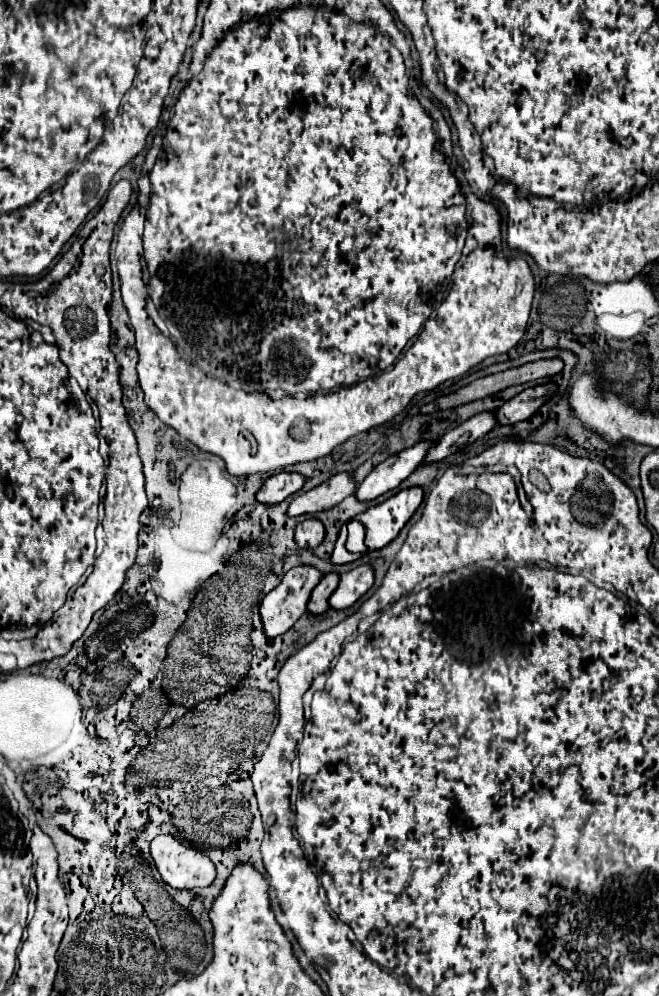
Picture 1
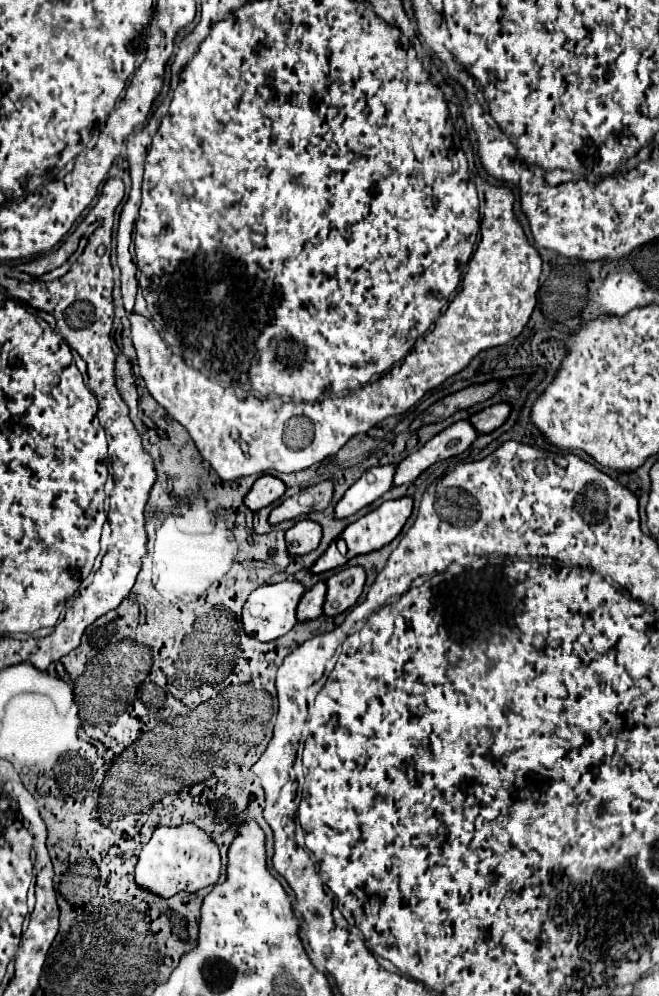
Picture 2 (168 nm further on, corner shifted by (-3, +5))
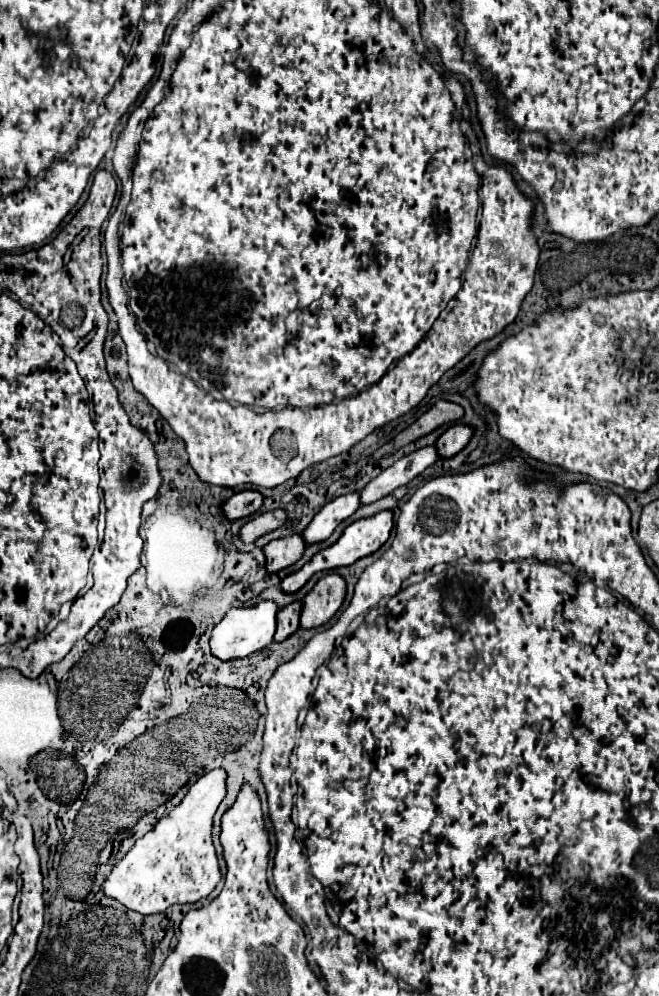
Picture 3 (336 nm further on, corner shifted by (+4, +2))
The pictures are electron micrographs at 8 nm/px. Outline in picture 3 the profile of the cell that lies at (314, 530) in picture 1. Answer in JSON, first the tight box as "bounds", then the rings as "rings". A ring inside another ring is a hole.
{"bounds":[263,534,305,572],"rings":[[[289,534],[277,540],[271,540],[263,546],[267,558],[267,570],[279,572],[291,564],[295,564],[305,552],[305,540],[301,534]]]}

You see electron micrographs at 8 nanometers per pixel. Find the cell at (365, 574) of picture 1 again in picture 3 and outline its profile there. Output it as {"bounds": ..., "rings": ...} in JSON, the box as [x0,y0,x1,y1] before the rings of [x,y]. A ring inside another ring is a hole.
{"bounds":[301,574,347,628],"rings":[[[325,574],[303,598],[301,628],[317,628],[329,622],[345,600],[347,582],[339,574]]]}

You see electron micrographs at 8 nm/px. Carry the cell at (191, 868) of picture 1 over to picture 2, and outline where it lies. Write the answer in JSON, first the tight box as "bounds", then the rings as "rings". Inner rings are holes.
{"bounds":[134,823,220,899],"rings":[[[194,823],[176,827],[158,827],[152,839],[142,847],[134,867],[134,881],[140,889],[162,899],[170,899],[180,891],[196,893],[208,885],[216,885],[220,877],[220,851],[212,837]]]}

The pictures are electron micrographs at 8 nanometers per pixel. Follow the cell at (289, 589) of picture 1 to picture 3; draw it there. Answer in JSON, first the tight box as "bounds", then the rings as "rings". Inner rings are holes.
{"bounds":[211,600,279,660],"rings":[[[261,600],[255,606],[233,606],[213,630],[211,652],[221,660],[231,660],[263,650],[273,642],[273,634],[277,630],[277,612],[279,606],[273,600]]]}

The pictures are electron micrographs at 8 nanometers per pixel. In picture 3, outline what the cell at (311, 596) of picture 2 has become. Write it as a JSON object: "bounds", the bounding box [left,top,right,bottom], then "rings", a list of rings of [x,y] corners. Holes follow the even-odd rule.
{"bounds":[275,600,301,640],"rings":[[[295,600],[289,606],[281,608],[277,614],[277,632],[275,632],[275,640],[285,640],[287,636],[291,636],[297,628],[299,628],[299,616],[301,616],[301,602]]]}

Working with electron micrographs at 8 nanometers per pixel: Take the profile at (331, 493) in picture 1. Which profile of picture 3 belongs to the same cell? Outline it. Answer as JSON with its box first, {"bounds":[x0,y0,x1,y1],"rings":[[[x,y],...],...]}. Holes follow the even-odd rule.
{"bounds":[239,508,289,542],"rings":[[[281,508],[279,510],[271,510],[271,512],[263,512],[263,514],[255,516],[253,520],[249,520],[241,528],[239,536],[241,536],[243,542],[253,542],[253,540],[257,540],[259,536],[263,536],[267,532],[285,526],[287,520],[289,520],[289,514],[285,510],[281,510]]]}

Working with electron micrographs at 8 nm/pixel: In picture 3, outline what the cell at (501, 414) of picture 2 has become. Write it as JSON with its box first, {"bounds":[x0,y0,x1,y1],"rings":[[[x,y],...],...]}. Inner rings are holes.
{"bounds":[437,422,475,458],"rings":[[[457,422],[457,424],[449,426],[449,428],[441,434],[441,438],[437,440],[437,450],[439,450],[441,458],[451,458],[451,456],[455,456],[461,448],[465,448],[465,446],[469,444],[469,440],[473,438],[473,432],[475,432],[475,430],[473,430],[469,424]]]}

